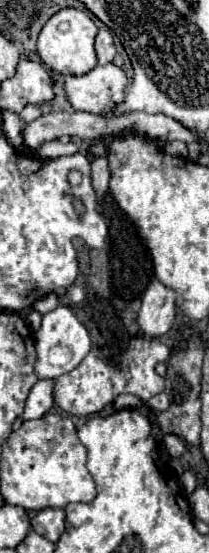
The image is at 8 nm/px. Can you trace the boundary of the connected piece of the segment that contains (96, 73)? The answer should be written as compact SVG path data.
M97 65L85 75L67 75L63 89L75 111L105 113L123 101L127 85L125 73L113 65Z

